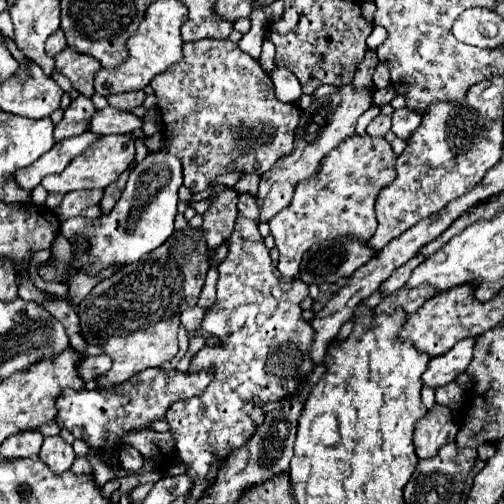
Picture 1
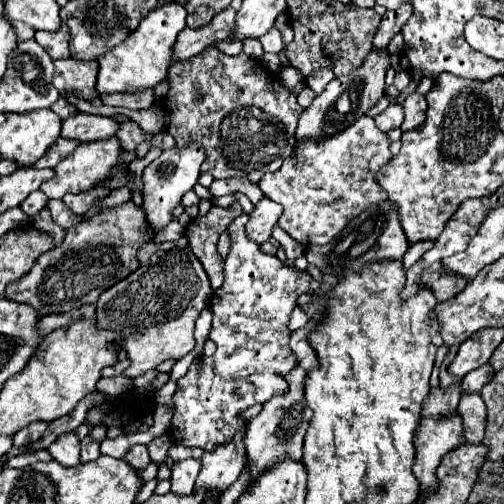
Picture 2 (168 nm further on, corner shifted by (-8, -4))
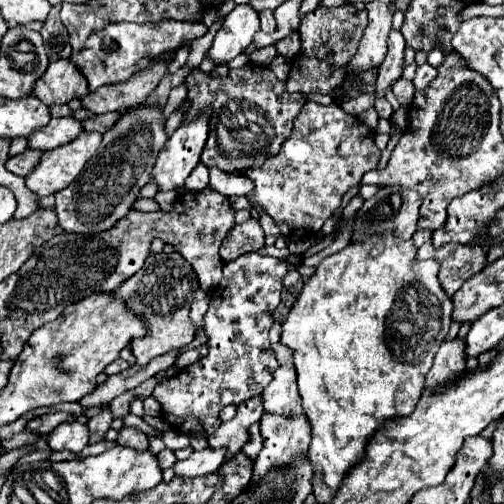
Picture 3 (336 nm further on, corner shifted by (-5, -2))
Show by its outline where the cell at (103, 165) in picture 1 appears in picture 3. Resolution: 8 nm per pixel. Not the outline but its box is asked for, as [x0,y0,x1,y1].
[25,132,99,196]

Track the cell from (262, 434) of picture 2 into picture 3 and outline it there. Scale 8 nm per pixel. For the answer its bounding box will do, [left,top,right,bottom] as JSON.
[263,342,303,416]

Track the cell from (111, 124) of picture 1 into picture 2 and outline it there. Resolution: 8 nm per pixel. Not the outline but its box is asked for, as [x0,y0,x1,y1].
[62,114,120,142]

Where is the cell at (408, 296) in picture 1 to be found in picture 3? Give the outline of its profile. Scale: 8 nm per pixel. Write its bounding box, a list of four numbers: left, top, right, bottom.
[433,242,487,298]

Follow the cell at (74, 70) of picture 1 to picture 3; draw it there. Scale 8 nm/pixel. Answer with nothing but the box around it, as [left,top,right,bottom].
[33,58,89,106]

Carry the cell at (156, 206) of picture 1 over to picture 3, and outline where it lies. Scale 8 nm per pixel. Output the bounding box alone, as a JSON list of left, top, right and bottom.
[153,106,209,190]

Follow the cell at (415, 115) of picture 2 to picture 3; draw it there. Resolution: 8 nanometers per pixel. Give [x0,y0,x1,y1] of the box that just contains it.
[413,62,437,90]

